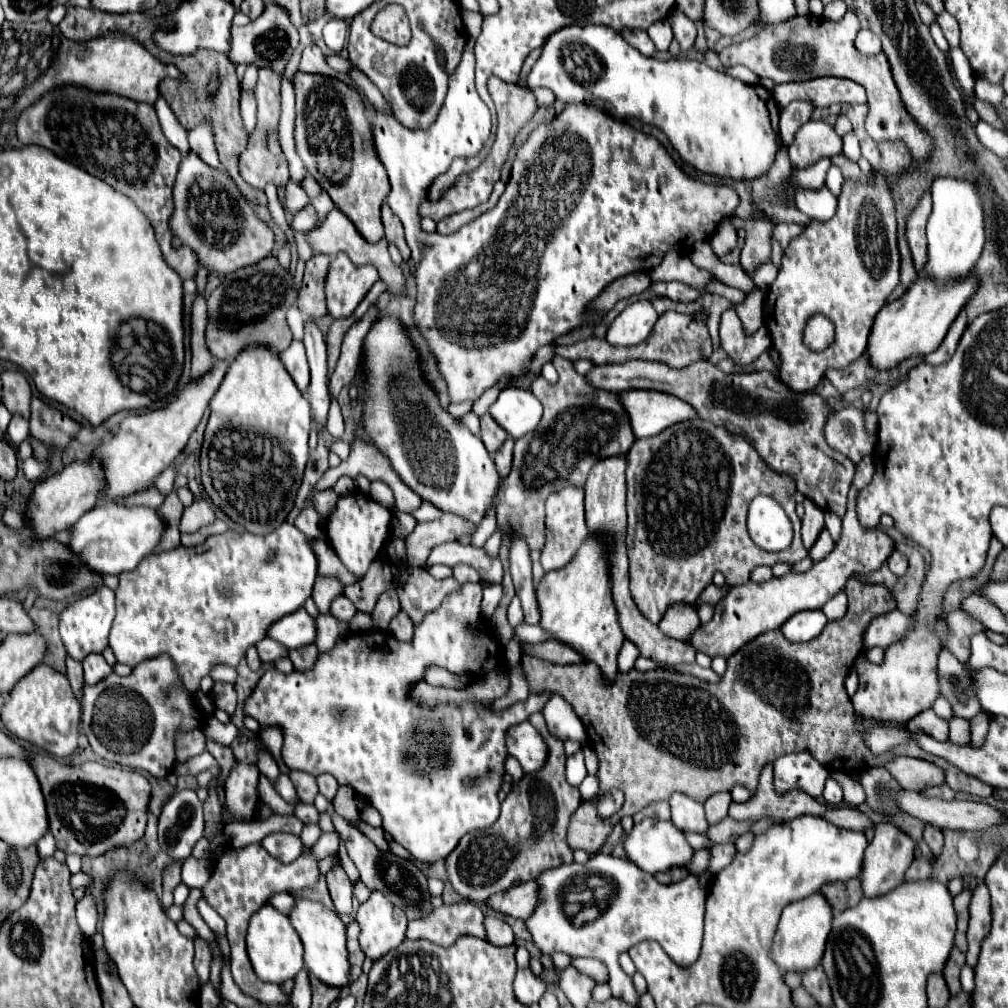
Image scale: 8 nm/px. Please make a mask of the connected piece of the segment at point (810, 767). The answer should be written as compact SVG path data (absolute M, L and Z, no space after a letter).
M807 749L779 757L773 763L773 767L775 767L775 787L779 793L793 787L801 787L813 797L819 797L829 777L829 771Z

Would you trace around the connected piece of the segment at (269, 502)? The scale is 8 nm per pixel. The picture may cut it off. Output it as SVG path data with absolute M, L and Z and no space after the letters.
M249 345L249 347L243 347L243 351L239 351L239 355L229 363L229 369L227 369L217 393L213 395L209 407L211 407L211 417L209 417L209 423L207 423L207 429L205 429L205 441L203 441L203 449L201 449L201 479L203 479L203 487L205 487L207 495L213 499L213 503L221 511L225 511L235 523L239 523L245 531L257 533L257 535L265 535L265 533L273 531L275 527L279 527L285 521L287 513L293 509L293 501L295 501L297 489L301 485L303 469L305 469L307 459L309 459L309 445L307 445L309 429L311 429L311 407L309 407L309 401L301 395L301 391L297 389L297 385L289 377L287 369L281 365L281 359L273 351L273 347L269 347L269 345Z

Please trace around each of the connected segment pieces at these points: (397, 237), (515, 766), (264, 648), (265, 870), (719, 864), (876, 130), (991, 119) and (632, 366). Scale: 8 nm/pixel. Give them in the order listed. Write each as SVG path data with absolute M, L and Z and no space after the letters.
M383 203L383 209L381 209L381 215L383 215L383 225L385 225L385 237L389 243L397 245L397 249L401 251L403 259L407 261L411 251L409 251L409 245L405 241L405 233L403 233L403 223L397 219L397 215L393 215L391 207L387 203Z
M507 755L507 759L505 759L505 771L513 777L513 781L521 779L521 775L523 775L521 765L519 765L519 763L517 763L517 759L515 759L515 757L511 757L511 755Z
M269 637L259 641L257 649L259 649L259 657L263 663L275 663L281 657L289 657L289 649L285 649L281 643L277 643L275 639L269 639Z
M327 833L309 849L309 853L301 855L299 859L295 859L289 865L271 857L261 843L251 843L241 849L231 849L227 845L227 847L223 847L221 855L215 859L211 879L203 887L203 899L227 921L227 941L231 945L231 973L233 973L235 983L239 985L239 989L245 995L255 997L267 1005L277 1005L277 1003L285 1005L287 1003L287 997L283 995L279 985L265 983L265 981L257 979L257 975L253 973L253 967L251 967L247 951L245 951L245 931L249 925L249 917L253 915L255 909L265 905L277 893L289 893L289 891L295 893L301 889L313 889L321 879L319 861L331 853L337 853L337 849L339 849L339 835Z
M721 843L721 845L715 845L711 847L711 863L709 863L709 871L711 873L717 873L721 871L723 867L727 867L733 857L737 855L737 849L733 843Z
M847 11L845 17L839 21L827 21L813 15L791 17L783 23L761 29L757 35L753 35L747 41L723 49L719 53L719 59L725 67L745 65L757 77L769 77L775 83L805 81L805 79L829 77L829 75L851 79L867 89L867 97L869 97L869 115L865 121L867 133L875 141L903 139L911 149L915 161L927 159L931 151L931 139L917 127L917 123L913 123L913 119L909 119L909 113L901 103L893 77L889 75L889 63L885 55L879 53L875 57L865 57L855 49L853 39L857 31L859 31L859 19L853 11Z
M977 99L977 101L975 101L975 109L977 109L977 113L979 113L979 117L981 117L983 121L987 121L989 125L993 125L993 127L997 127L997 129L1003 129L1003 121L997 117L995 109L993 109L989 103Z
M633 359L633 361L625 361L625 363L593 367L593 371L589 371L587 379L595 387L607 389L607 391L621 393L621 391L629 391L629 389L653 389L653 391L671 393L671 395L691 403L699 411L701 419L711 421L721 427L727 427L727 429L729 427L737 429L745 439L751 441L751 445L757 449L761 459L773 471L777 471L779 475L789 475L795 481L797 491L803 493L807 499L811 499L815 505L819 505L825 511L833 511L839 517L845 515L845 503L847 503L847 493L849 493L849 487L851 487L851 481L855 475L855 463L851 459L847 459L845 455L837 453L835 449L831 449L827 445L827 441L823 439L823 425L825 425L825 417L829 415L831 407L819 395L795 393L785 383L777 381L769 371L727 375L719 367L715 367L713 363L709 363L705 359L691 363L689 367L683 367L683 369L673 369L661 361Z

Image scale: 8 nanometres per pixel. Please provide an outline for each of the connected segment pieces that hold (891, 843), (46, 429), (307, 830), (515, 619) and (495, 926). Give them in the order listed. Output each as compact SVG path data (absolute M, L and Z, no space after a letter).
M893 823L877 825L875 839L865 849L863 867L859 875L863 897L881 897L893 891L897 885L901 885L905 881L905 871L913 861L913 853L915 853L915 843L905 833L901 833Z
M33 397L29 429L31 429L31 435L41 439L43 443L65 447L69 439L75 437L75 433L79 431L79 425L73 419L63 417L61 411L43 403L39 397Z
M305 825L303 833L301 833L301 839L303 839L305 847L311 847L321 835L323 835L323 831L321 831L319 825Z
M515 595L509 609L507 609L507 619L509 619L509 625L511 627L517 627L521 621L523 621L523 611L521 611L521 603L519 603L519 597Z
M485 915L485 931L487 931L487 941L493 945L509 945L513 943L513 931L511 927L497 915Z

